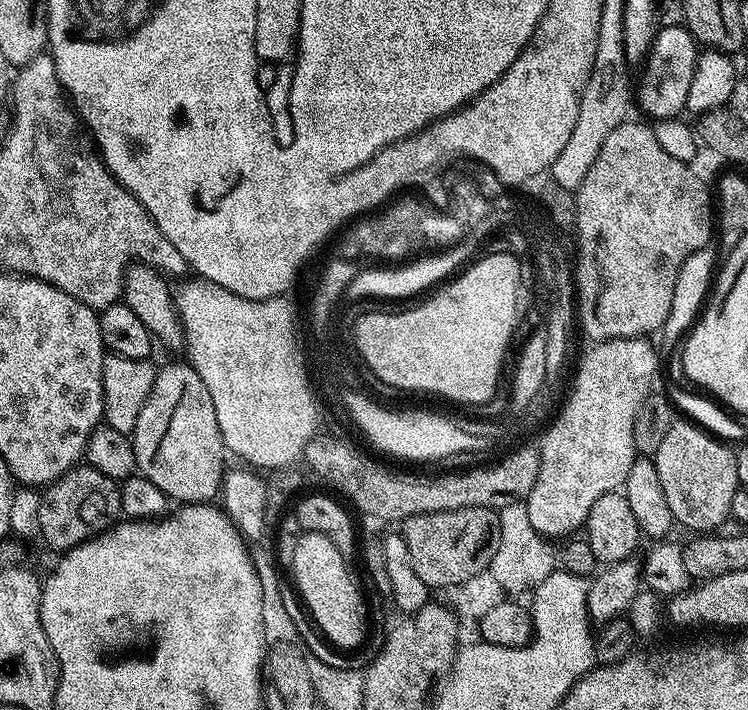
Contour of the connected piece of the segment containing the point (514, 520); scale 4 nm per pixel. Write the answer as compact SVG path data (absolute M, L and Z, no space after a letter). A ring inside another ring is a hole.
M525 503L511 504L499 509L498 518L499 546L494 552L494 558L491 559L489 577L492 576L508 594L533 591L557 569L557 551L554 552L555 547L530 526L530 516Z

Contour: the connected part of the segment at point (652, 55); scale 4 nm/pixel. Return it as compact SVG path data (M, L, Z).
M683 23L668 24L657 31L653 40L651 52L647 56L647 60L642 64L644 73L640 76L640 88L635 89L634 98L648 116L653 116L653 121L670 120L679 117L686 109L686 94L690 94L690 82L694 78L694 66L696 65L696 57L698 55L698 41Z

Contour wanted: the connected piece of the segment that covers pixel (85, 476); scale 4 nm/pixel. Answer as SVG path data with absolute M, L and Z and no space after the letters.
M87 464L76 465L66 474L60 476L55 483L49 485L41 493L41 497L39 537L50 547L58 550L57 552L68 551L76 548L83 541L91 540L93 536L101 534L105 529L111 528L117 523L122 514L119 483Z

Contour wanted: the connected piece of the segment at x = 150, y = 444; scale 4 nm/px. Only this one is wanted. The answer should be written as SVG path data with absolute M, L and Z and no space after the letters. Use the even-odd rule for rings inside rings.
M183 363L168 364L157 371L150 398L146 398L142 414L138 414L138 422L130 439L136 459L136 472L150 478L150 482L154 482L154 486L158 486L158 490L162 490L169 501L179 502L181 505L206 504L215 501L221 491L226 473L226 449L218 430L218 414L214 414L214 402L210 402L210 390L206 390L206 382L202 382L191 363Z

